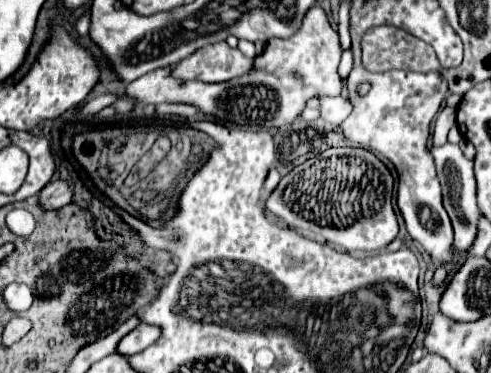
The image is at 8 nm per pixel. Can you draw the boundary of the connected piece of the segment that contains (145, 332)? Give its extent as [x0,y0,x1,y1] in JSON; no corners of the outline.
[117,323,161,357]

